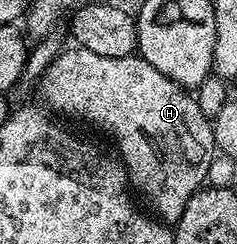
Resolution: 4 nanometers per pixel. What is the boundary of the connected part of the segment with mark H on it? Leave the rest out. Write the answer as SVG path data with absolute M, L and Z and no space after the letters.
M79 48L65 49L47 63L48 71L40 82L40 94L53 111L73 114L84 122L93 122L105 130L120 145L118 157L128 171L129 183L135 193L152 205L151 213L165 223L174 224L186 212L186 204L205 185L204 177L212 166L212 154L217 153L210 119L198 108L195 97L174 80L162 76L154 64L136 54L125 58L97 56Z

